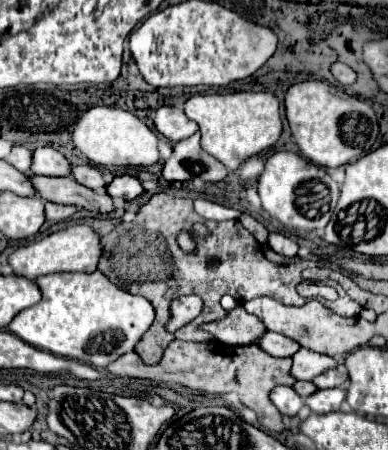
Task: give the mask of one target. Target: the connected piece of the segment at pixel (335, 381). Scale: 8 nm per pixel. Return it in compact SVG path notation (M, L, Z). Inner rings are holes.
M329 368L313 378L313 384L317 388L339 388L339 386L345 386L345 382L347 382L347 376L343 376L337 368Z

